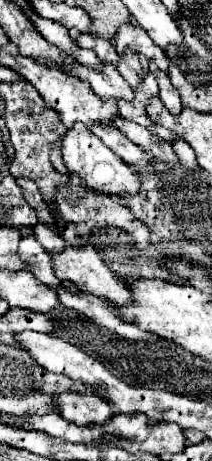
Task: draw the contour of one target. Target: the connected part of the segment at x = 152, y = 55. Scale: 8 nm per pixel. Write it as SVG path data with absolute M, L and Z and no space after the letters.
M133 24L121 26L117 32L117 38L115 38L115 48L119 54L125 54L127 50L131 50L135 54L143 54L149 62L155 62L163 72L169 72L169 58L165 56L165 52L161 48L157 48L153 44L149 34L145 30L141 30L139 26L133 26Z

